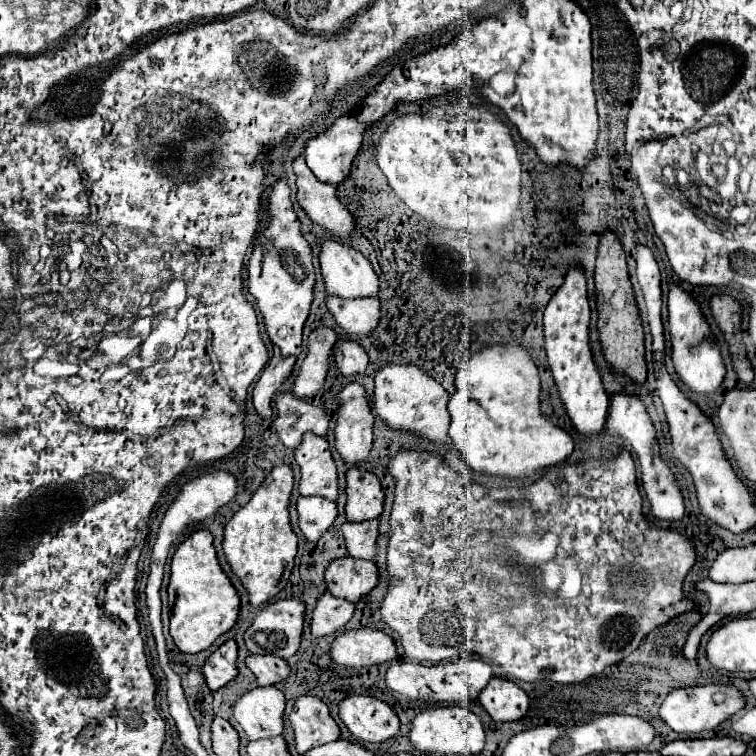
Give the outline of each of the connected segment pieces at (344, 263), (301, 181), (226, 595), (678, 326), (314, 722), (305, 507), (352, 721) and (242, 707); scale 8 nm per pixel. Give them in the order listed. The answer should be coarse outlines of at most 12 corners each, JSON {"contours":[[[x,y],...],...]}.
{"contours":[[[321,241],[327,295],[379,297],[379,277],[353,247]],[[305,159],[293,161],[297,201],[325,231],[349,239],[355,219]],[[209,531],[171,561],[171,637],[199,653],[239,619],[241,597]],[[669,291],[671,361],[705,397],[723,383],[717,341],[697,303]],[[295,701],[289,721],[299,755],[339,739],[329,707]],[[299,497],[299,529],[315,543],[335,521],[337,505]],[[347,697],[339,717],[357,741],[383,743],[399,717],[375,697]],[[257,687],[235,703],[253,739],[283,733],[285,695]]]}

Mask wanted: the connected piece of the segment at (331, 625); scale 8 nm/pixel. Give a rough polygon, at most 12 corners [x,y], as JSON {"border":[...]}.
{"border":[[321,595],[313,611],[315,639],[343,629],[355,605]]}

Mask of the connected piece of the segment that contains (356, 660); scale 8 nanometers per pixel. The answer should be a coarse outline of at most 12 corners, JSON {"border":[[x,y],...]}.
{"border":[[357,629],[333,641],[331,657],[369,667],[397,657],[383,631]]}

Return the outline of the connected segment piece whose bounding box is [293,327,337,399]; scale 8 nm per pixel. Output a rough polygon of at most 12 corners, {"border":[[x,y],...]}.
{"border":[[329,327],[309,335],[307,357],[293,383],[297,397],[323,389],[337,335]]}

